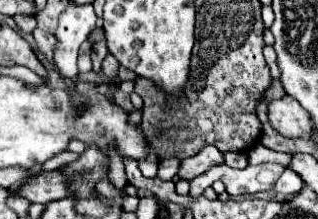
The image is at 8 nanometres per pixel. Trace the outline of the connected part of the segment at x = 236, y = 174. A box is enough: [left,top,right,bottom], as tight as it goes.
[190,163,284,195]

